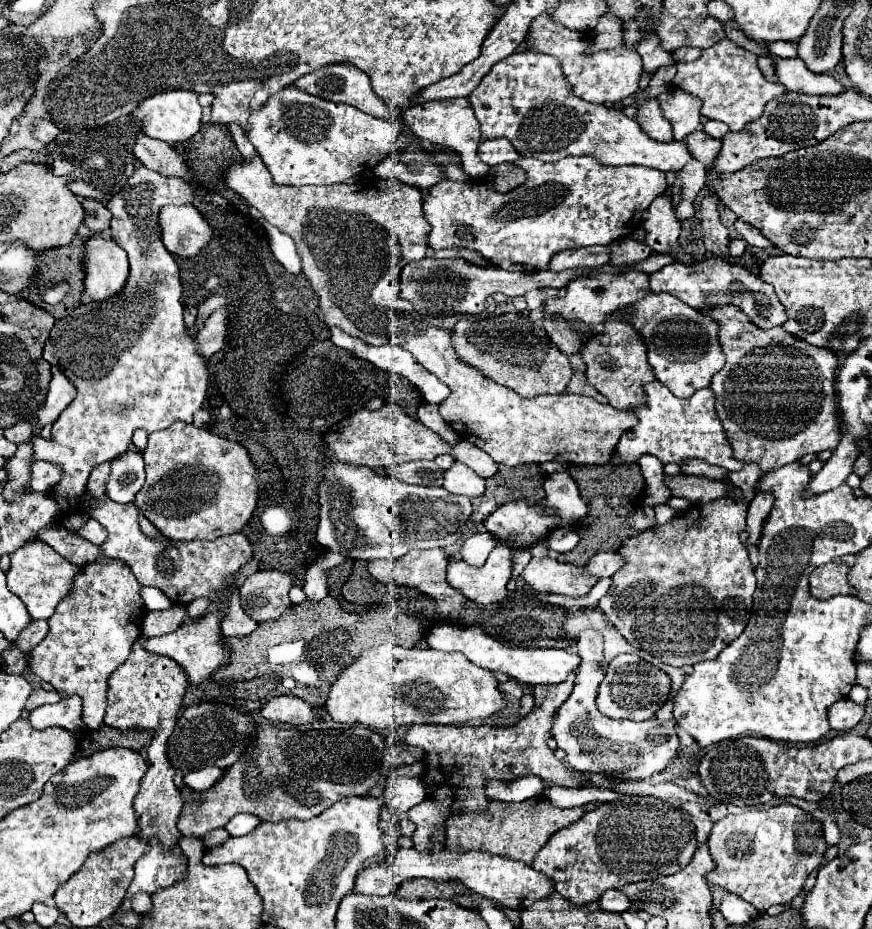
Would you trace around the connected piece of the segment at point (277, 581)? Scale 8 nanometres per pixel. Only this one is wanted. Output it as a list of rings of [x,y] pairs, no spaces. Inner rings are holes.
[[[279,570],[255,572],[238,589],[241,608],[255,622],[275,620],[291,604],[289,600],[291,586],[293,586],[293,578],[285,572]]]

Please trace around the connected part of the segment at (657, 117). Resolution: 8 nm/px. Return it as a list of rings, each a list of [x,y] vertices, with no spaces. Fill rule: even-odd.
[[[637,90],[633,98],[635,98],[635,108],[637,108],[635,120],[639,122],[641,130],[657,142],[673,142],[671,124],[661,114],[661,106],[657,98],[645,98],[645,90]]]

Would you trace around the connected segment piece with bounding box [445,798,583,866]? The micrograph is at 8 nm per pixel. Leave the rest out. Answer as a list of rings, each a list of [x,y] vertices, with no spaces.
[[[531,798],[525,802],[489,802],[485,814],[455,814],[447,818],[445,828],[445,850],[449,852],[489,852],[497,856],[507,856],[521,860],[531,866],[537,852],[547,844],[547,840],[583,816],[583,808],[561,810],[547,802],[547,798]]]

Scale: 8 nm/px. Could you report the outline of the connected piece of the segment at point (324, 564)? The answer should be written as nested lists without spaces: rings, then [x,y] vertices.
[[[329,552],[307,570],[303,590],[311,602],[321,602],[327,596],[327,570],[339,566],[341,562],[345,562],[345,556],[337,552]]]

